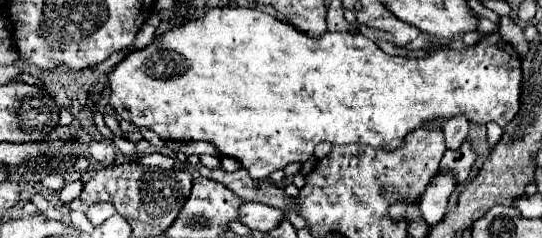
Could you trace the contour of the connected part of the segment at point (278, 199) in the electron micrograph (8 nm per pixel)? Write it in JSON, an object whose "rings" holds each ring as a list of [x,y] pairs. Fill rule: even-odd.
{"rings":[[[201,167],[199,173],[203,177],[211,177],[219,183],[225,183],[233,193],[237,193],[243,201],[259,201],[259,203],[267,203],[273,207],[279,207],[285,211],[285,205],[293,207],[291,197],[285,195],[285,191],[279,187],[277,193],[277,185],[271,183],[269,179],[251,179],[247,175],[247,171],[239,169],[235,173],[225,173],[223,169],[209,169],[209,167]]]}

